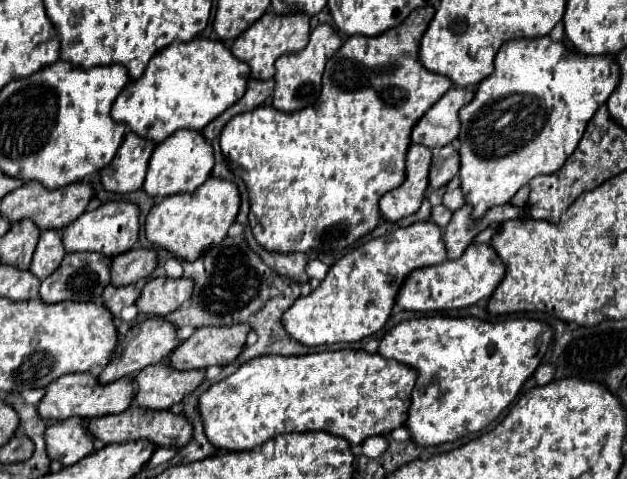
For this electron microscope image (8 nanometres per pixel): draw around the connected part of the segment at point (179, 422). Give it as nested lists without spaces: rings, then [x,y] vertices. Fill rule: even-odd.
[[[130,405],[126,411],[116,413],[116,415],[96,417],[96,419],[88,421],[86,429],[88,429],[90,437],[100,441],[102,445],[130,443],[130,441],[146,439],[146,441],[152,441],[156,447],[182,449],[192,439],[192,425],[182,415],[174,415],[170,411],[148,411],[148,409],[142,409],[142,407],[136,407],[136,405]]]

